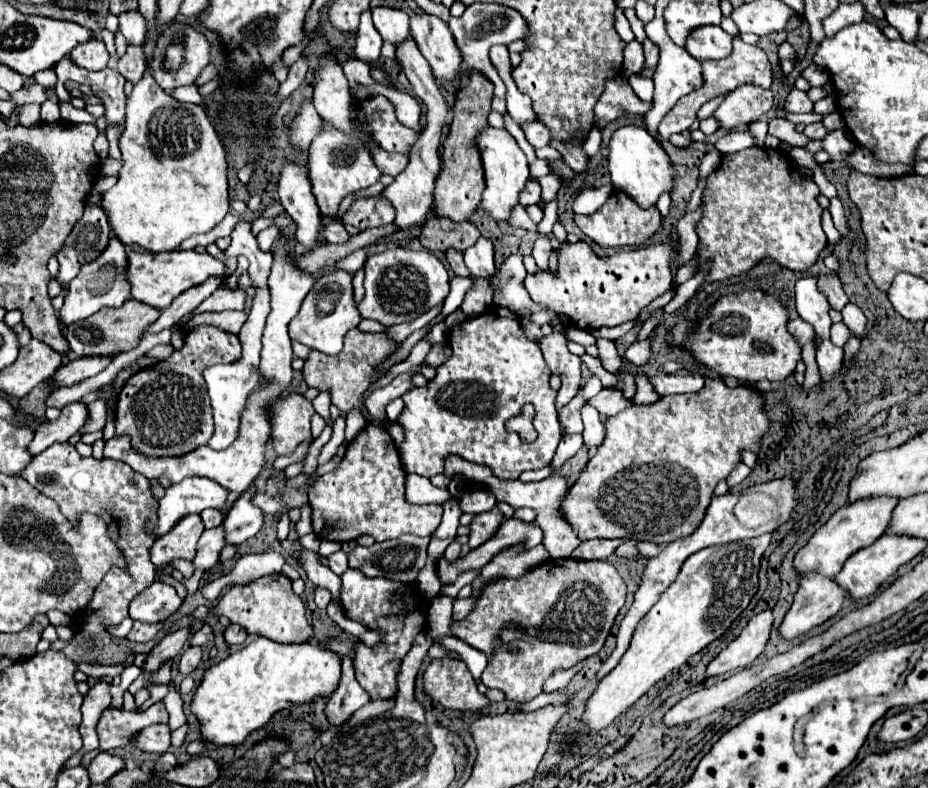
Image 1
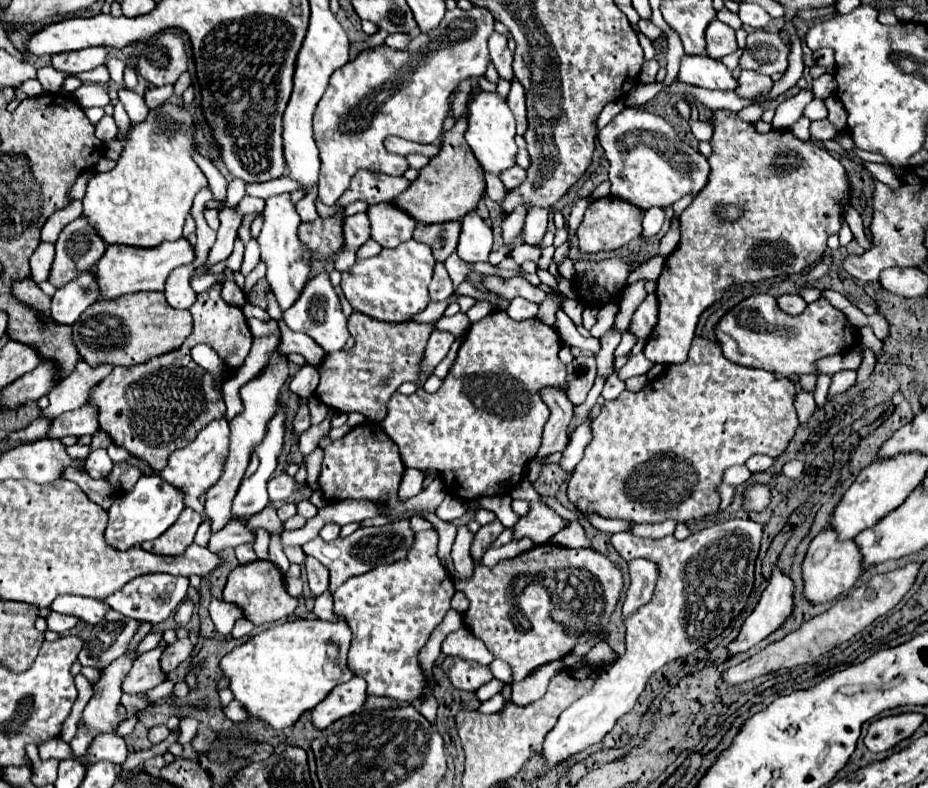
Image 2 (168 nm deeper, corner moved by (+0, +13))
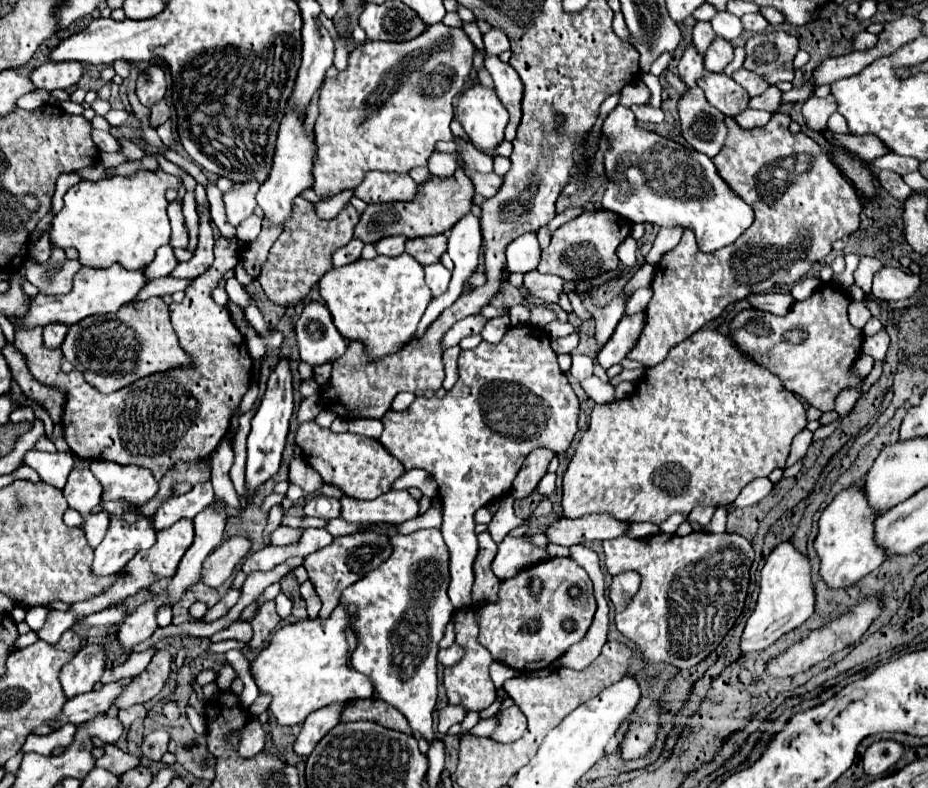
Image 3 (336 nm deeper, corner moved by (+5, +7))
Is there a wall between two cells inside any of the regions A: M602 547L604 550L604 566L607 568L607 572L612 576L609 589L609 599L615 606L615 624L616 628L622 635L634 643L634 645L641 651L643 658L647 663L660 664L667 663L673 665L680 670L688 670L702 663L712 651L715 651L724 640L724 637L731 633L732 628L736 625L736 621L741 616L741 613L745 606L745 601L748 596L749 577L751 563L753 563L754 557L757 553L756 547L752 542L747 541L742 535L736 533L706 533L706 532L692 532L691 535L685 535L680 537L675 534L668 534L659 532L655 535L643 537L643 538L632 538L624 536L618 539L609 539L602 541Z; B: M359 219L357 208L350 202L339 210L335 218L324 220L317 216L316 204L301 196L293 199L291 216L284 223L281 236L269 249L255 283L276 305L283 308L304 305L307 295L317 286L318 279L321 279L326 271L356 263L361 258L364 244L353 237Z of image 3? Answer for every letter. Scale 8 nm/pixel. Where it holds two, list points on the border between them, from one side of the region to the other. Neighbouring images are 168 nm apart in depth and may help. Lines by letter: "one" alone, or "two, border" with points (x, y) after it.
A: two, border (612, 576), (625, 570), (634, 570), (639, 575), (637, 591), (626, 606), (617, 613)
B: two, border (353, 239), (341, 246), (331, 256), (333, 267)

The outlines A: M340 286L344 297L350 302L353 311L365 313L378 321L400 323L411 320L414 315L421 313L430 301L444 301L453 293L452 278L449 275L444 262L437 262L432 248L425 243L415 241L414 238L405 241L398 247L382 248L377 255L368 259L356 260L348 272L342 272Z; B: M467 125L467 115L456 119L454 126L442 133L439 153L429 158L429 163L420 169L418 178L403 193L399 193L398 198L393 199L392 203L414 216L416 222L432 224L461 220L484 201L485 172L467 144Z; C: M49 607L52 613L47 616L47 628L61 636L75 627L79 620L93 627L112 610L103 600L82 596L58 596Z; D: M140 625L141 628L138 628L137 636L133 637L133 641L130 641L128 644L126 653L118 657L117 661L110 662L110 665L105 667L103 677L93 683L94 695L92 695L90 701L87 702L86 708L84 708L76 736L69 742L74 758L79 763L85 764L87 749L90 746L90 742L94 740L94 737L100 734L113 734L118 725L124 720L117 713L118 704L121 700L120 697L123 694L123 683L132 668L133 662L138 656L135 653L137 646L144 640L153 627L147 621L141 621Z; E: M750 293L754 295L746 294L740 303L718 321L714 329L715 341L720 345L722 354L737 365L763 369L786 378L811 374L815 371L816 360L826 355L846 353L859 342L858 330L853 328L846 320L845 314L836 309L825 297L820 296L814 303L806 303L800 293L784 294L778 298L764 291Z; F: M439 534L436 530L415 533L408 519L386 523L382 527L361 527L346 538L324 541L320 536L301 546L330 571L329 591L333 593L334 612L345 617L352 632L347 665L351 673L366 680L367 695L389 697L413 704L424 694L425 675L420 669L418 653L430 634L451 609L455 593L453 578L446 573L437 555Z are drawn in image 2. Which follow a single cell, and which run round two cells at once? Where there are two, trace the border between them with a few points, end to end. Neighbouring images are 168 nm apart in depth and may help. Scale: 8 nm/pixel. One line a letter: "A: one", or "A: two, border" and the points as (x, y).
A: two, border (437, 262), (433, 267), (433, 273), (428, 283), (428, 296), (431, 300)
B: one
C: two, border (52, 611), (70, 614), (79, 619)
D: one
E: two, border (777, 298), (777, 306), (784, 312), (792, 315), (803, 312), (809, 303)
F: two, border (415, 533), (412, 546), (404, 559), (381, 563), (368, 572), (351, 575), (333, 594)

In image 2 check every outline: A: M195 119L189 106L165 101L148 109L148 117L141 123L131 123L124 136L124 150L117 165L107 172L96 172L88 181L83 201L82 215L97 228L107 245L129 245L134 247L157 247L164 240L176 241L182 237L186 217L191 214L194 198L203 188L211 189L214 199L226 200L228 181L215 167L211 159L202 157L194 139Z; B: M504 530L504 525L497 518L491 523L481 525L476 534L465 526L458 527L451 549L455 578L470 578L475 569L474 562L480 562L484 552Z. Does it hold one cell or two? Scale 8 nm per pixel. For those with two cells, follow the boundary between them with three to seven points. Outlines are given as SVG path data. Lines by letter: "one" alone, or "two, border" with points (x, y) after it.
A: two, border (198, 154), (196, 153), (193, 156), (193, 160), (205, 176), (209, 187)
B: two, border (473, 534), (470, 541), (470, 556), (473, 562)

